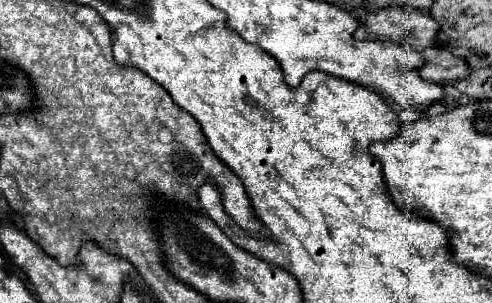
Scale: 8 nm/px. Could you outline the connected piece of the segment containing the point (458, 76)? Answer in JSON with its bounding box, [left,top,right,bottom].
[421,48,471,82]

